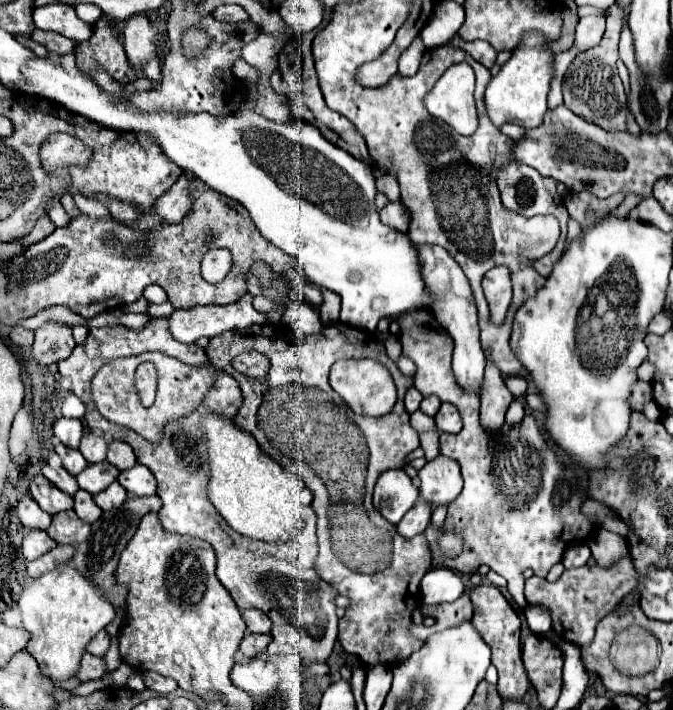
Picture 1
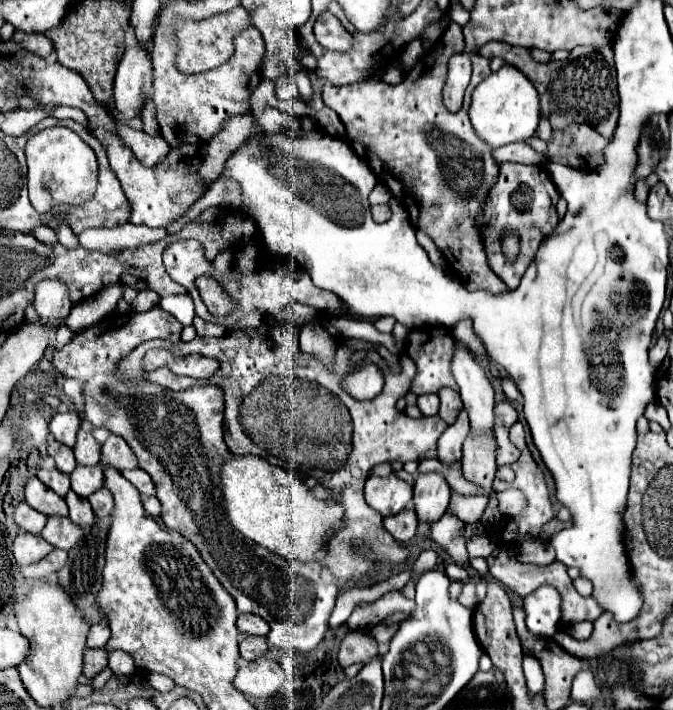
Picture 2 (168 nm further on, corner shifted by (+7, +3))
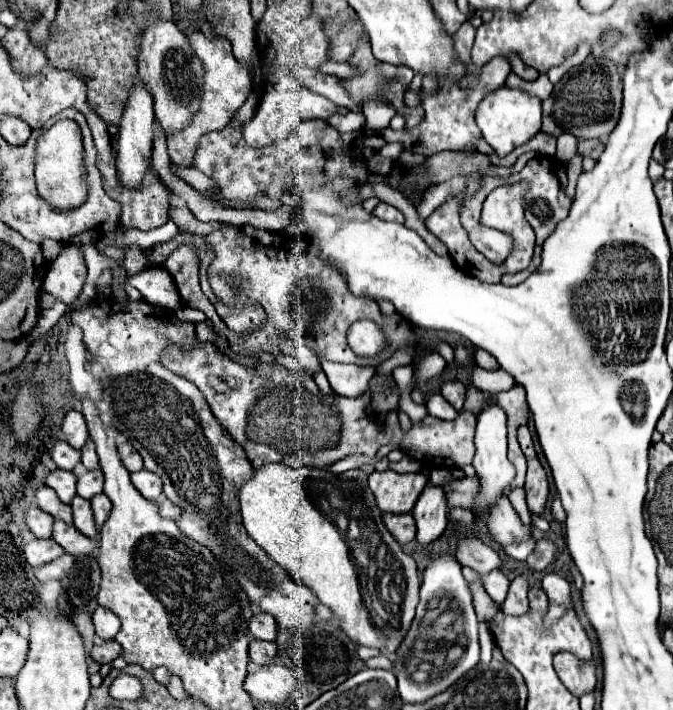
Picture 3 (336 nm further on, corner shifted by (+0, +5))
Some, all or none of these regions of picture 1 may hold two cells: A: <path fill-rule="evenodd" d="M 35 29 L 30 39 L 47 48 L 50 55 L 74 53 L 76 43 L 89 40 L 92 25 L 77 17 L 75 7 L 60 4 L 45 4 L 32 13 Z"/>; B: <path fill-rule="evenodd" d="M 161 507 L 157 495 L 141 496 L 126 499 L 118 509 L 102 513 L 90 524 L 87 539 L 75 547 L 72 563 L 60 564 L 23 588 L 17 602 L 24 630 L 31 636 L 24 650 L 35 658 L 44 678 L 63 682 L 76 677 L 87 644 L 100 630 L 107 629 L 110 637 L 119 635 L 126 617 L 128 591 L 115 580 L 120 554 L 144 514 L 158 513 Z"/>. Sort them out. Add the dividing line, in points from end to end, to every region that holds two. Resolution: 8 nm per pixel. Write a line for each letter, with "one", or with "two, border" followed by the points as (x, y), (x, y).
A: two, border (35, 29), (40, 28), (54, 31), (70, 38), (75, 43)
B: two, border (73, 563), (74, 567), (96, 587), (116, 611), (115, 617), (106, 628)

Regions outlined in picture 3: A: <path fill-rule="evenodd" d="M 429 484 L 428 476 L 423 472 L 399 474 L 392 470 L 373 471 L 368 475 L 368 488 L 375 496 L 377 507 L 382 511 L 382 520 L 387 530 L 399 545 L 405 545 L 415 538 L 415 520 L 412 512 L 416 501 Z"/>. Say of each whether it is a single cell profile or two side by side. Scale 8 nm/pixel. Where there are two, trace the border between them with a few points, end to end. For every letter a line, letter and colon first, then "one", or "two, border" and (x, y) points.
A: two, border (382, 513), (397, 513), (411, 513)

